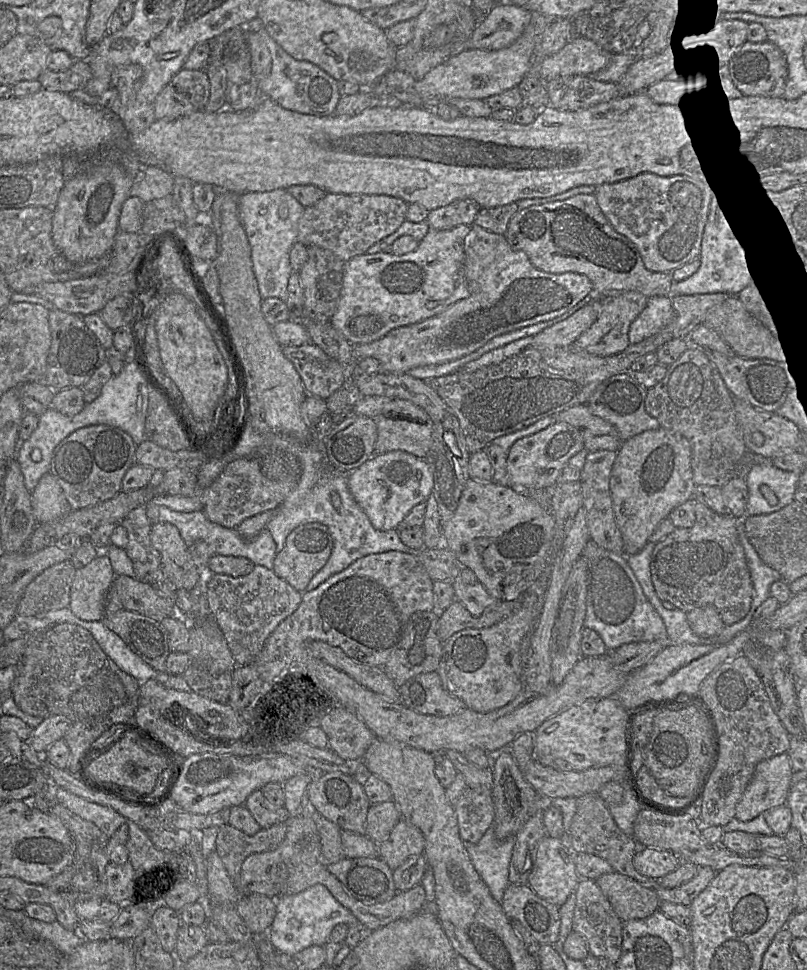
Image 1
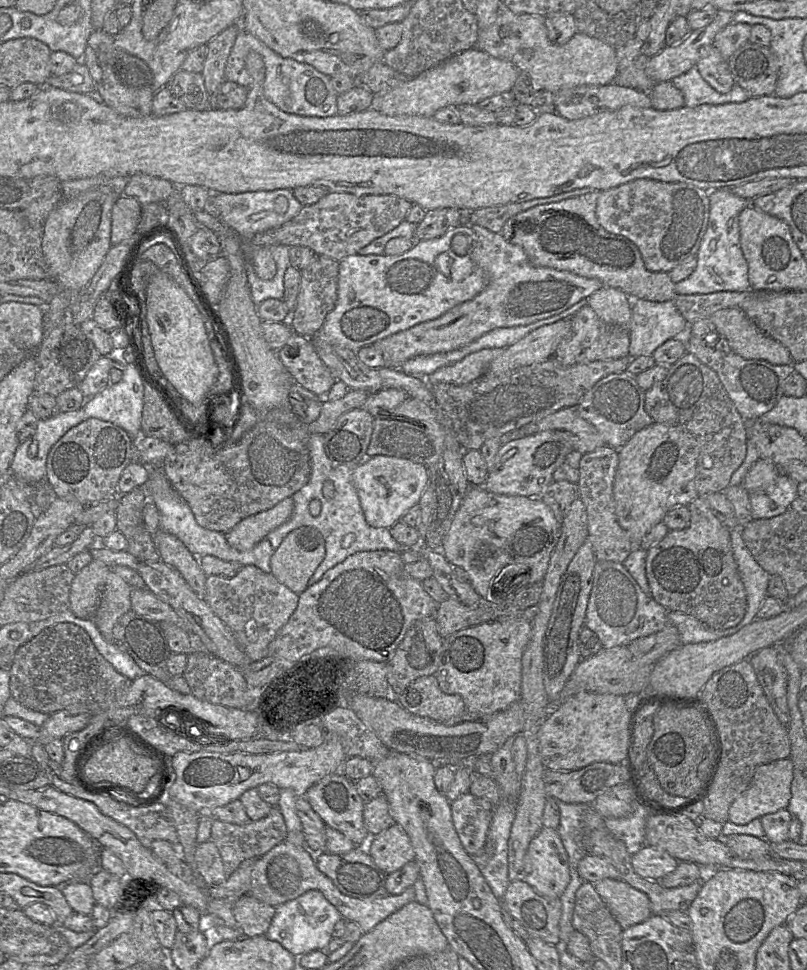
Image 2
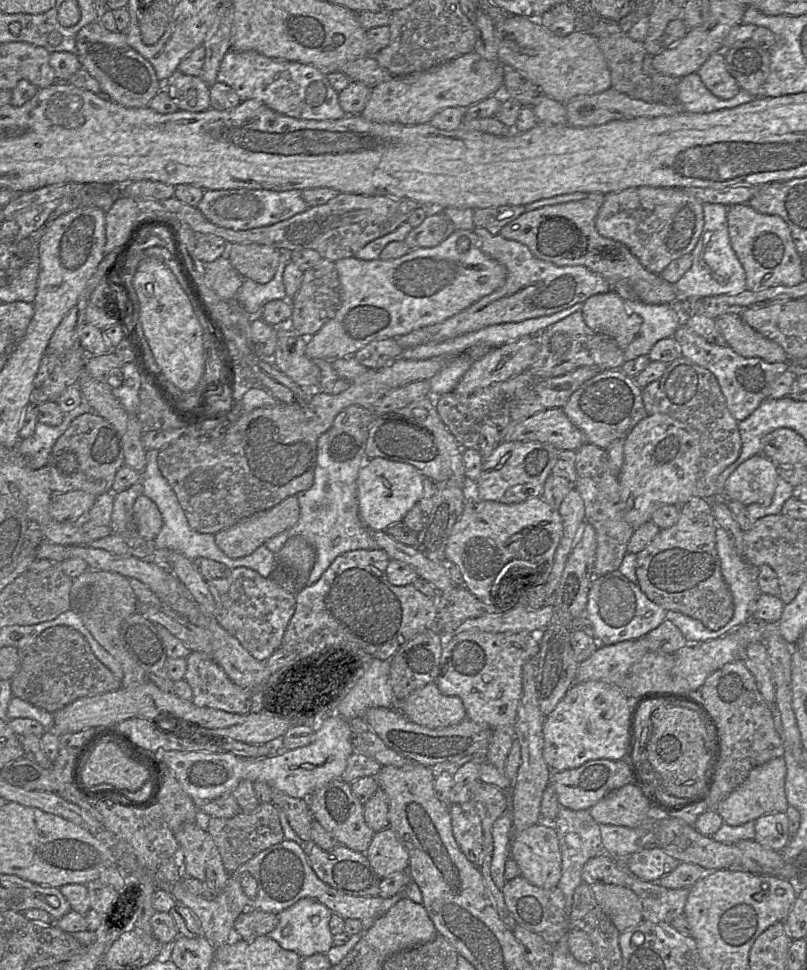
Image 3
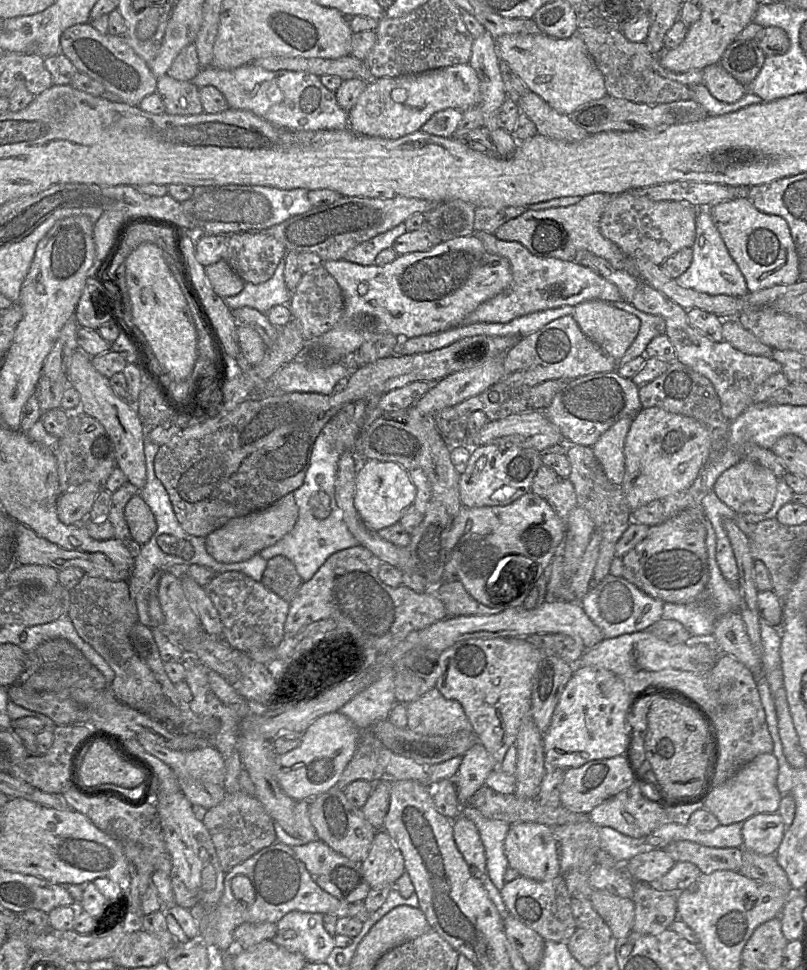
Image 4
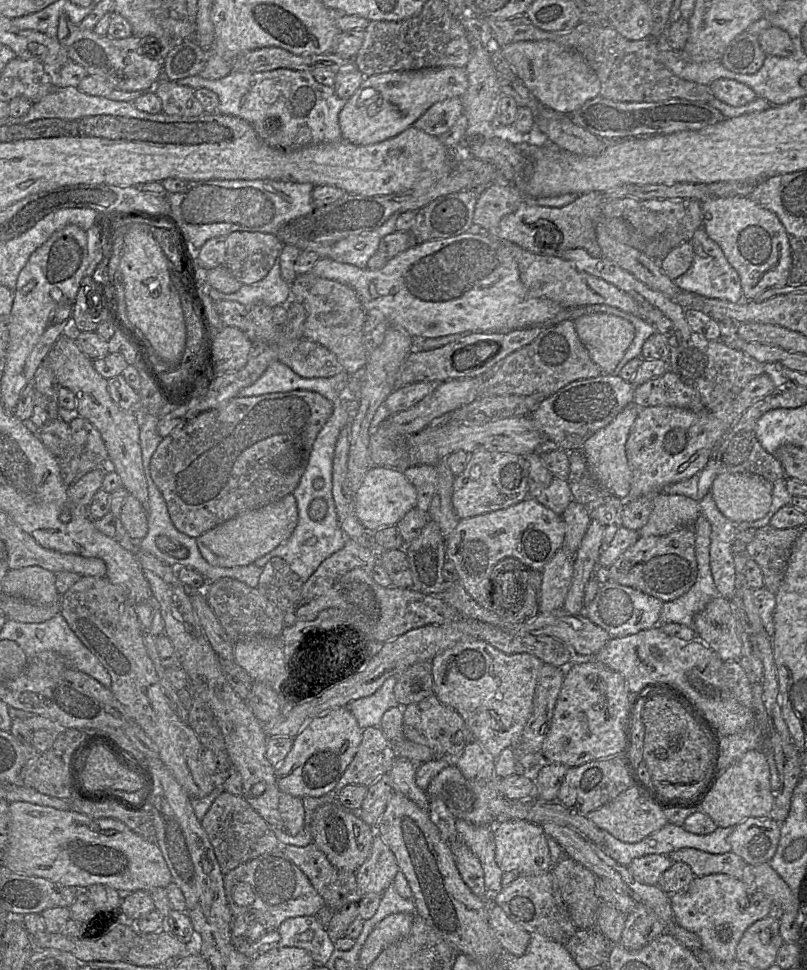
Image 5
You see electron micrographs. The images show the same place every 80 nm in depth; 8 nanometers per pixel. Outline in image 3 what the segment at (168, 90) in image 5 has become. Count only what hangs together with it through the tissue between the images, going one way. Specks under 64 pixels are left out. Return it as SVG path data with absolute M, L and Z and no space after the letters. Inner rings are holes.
M176 71L160 82L160 90L166 90L179 110L202 112L210 108L209 86L200 76Z

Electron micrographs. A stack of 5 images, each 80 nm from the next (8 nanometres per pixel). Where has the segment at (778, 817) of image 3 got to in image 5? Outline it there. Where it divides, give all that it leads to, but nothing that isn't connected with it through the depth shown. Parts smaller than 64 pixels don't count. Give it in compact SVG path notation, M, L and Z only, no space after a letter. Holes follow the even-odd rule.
M749 817L735 826L728 841L733 853L755 866L773 858L780 836L781 823L770 817Z

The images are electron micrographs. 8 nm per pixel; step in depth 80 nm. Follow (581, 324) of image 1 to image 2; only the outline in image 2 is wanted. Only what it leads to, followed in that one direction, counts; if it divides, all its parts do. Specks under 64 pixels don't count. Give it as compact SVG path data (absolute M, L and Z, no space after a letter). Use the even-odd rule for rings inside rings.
M572 315L532 331L505 348L503 353L490 363L487 373L505 374L516 368L540 363L553 357L556 347L571 333L571 330Z

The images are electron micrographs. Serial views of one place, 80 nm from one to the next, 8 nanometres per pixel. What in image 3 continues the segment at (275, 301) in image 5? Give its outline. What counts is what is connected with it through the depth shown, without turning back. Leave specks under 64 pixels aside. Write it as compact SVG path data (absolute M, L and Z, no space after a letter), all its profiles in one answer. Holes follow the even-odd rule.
M280 251L279 264L271 281L266 284L243 278L243 284L235 296L235 301L252 316L259 315L265 304L272 300L287 300L283 273L290 261L290 253Z

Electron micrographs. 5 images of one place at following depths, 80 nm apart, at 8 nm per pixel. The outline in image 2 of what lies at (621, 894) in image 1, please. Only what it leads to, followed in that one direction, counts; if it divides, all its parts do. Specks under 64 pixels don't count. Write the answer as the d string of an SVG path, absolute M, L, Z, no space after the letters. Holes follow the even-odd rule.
M605 878L594 886L623 930L646 921L653 914L648 896L622 879Z

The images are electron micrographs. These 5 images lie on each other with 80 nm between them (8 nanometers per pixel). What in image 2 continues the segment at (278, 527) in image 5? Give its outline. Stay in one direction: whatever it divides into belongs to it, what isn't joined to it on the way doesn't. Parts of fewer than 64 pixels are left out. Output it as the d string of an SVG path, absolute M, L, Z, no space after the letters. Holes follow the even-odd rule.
M287 497L272 508L242 519L225 533L227 543L238 551L248 551L292 515L294 501Z

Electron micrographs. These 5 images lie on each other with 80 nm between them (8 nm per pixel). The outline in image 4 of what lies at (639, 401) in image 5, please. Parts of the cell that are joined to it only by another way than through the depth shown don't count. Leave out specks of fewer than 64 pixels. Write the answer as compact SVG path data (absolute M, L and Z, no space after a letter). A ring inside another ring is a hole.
M674 360L663 374L639 387L639 400L642 408L657 407L697 420L706 427L710 436L709 460L723 455L730 436L730 421L723 416L719 397L708 378Z

